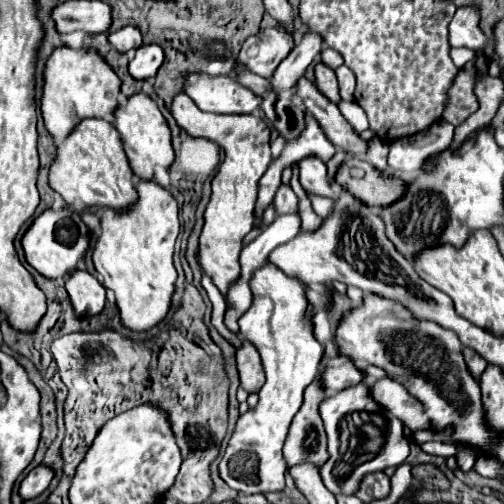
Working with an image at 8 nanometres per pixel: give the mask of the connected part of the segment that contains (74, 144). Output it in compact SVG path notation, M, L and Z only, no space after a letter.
M82 120L72 134L60 142L58 156L50 166L50 186L74 204L80 200L86 206L106 206L112 210L128 210L136 200L134 174L128 164L120 134L106 120Z

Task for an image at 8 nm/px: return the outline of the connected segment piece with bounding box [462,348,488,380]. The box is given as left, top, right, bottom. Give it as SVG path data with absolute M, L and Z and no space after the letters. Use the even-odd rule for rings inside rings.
M464 348L462 354L464 354L464 360L466 360L466 366L468 366L470 374L472 374L476 380L480 380L480 376L482 376L484 368L488 366L488 362L486 362L484 358L480 358L480 356L478 356L474 350L470 350L470 348Z

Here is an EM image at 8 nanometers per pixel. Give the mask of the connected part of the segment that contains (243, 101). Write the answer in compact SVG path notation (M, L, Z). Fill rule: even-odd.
M200 74L198 82L184 86L184 94L188 94L200 110L216 112L216 114L252 114L260 106L260 98L252 94L252 90L244 88L242 84L236 84L232 76Z

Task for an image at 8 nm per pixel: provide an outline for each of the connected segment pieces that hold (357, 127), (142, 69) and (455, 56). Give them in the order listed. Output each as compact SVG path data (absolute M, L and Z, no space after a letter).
M342 100L342 102L338 104L338 108L340 108L342 116L350 122L350 126L354 128L356 134L362 134L362 132L368 128L368 118L366 118L364 110L362 110L356 102L344 102L344 100Z
M144 44L136 50L134 60L130 62L130 74L138 80L146 80L146 78L154 78L160 64L164 60L164 52L160 50L160 46L156 44Z
M452 48L450 56L452 56L452 60L458 68L464 68L464 64L468 64L476 58L476 52L470 50L470 48Z

